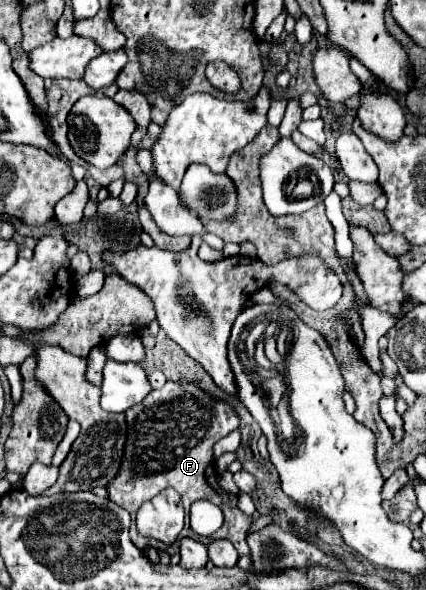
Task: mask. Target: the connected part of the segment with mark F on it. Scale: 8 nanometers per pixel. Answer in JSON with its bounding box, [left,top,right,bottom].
[107,381,253,555]

